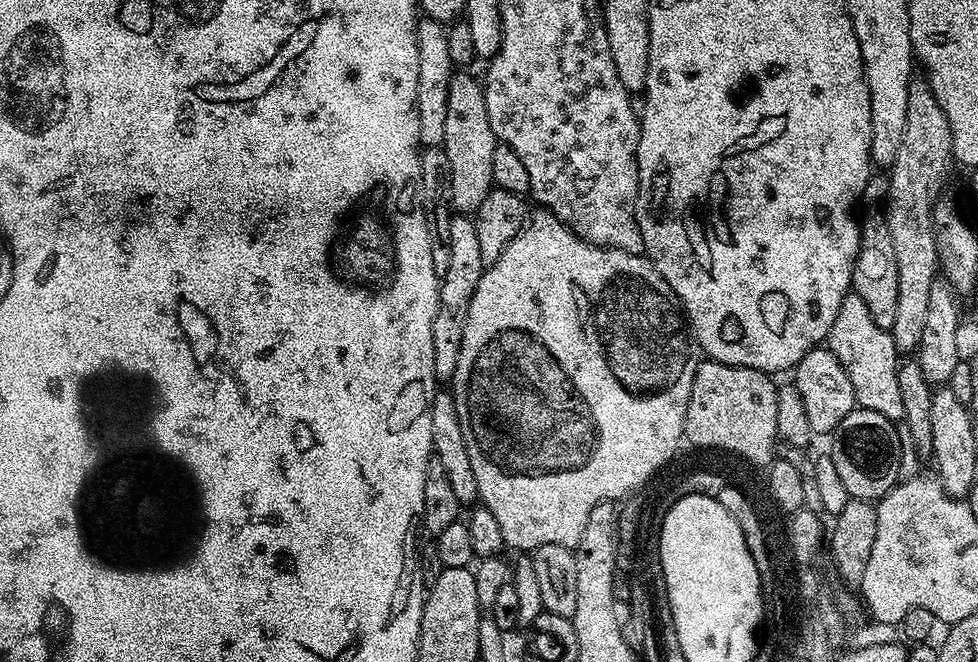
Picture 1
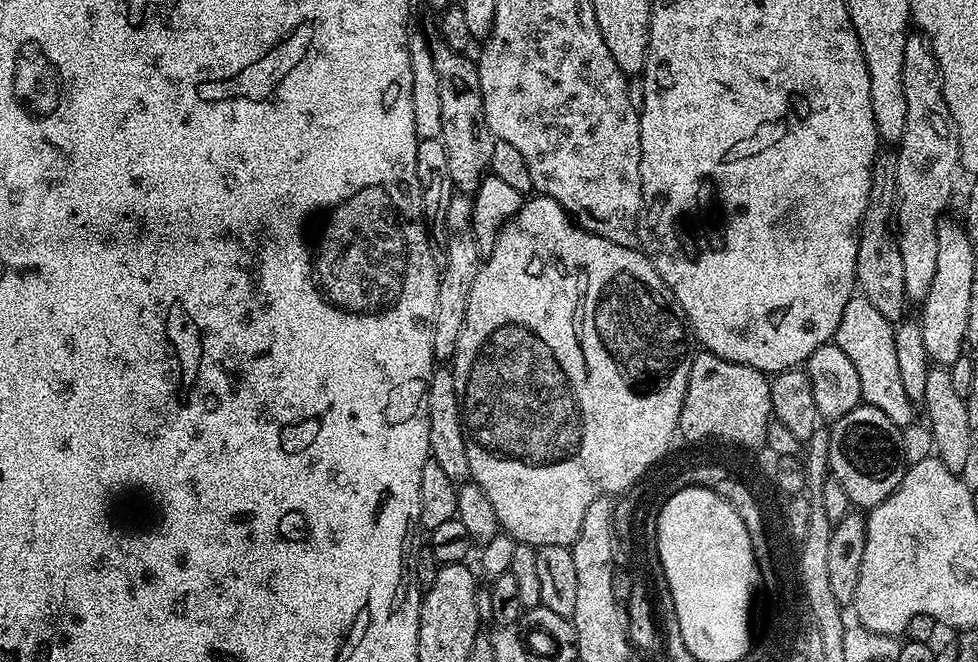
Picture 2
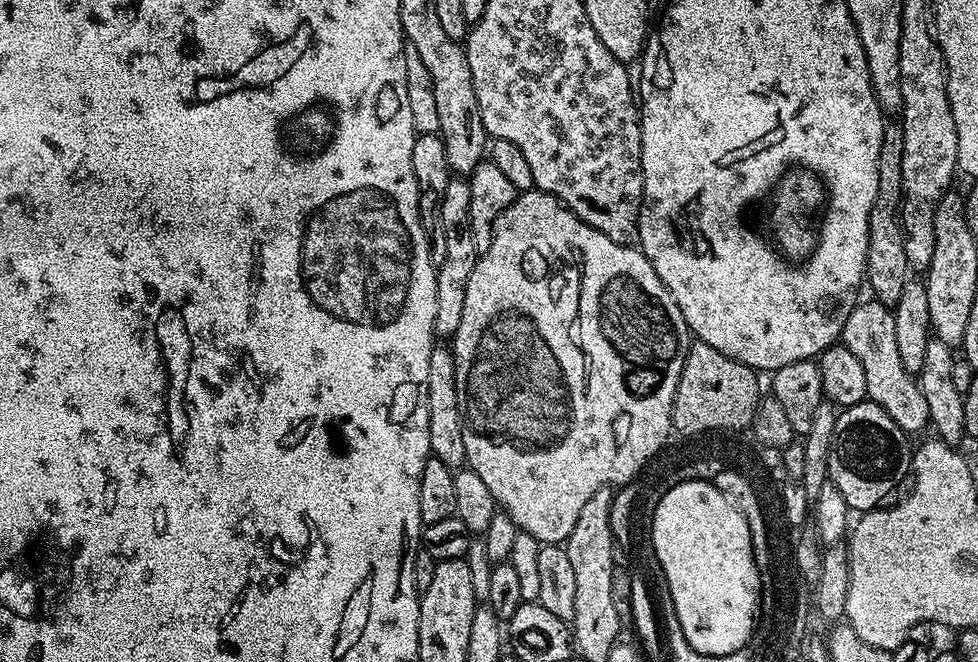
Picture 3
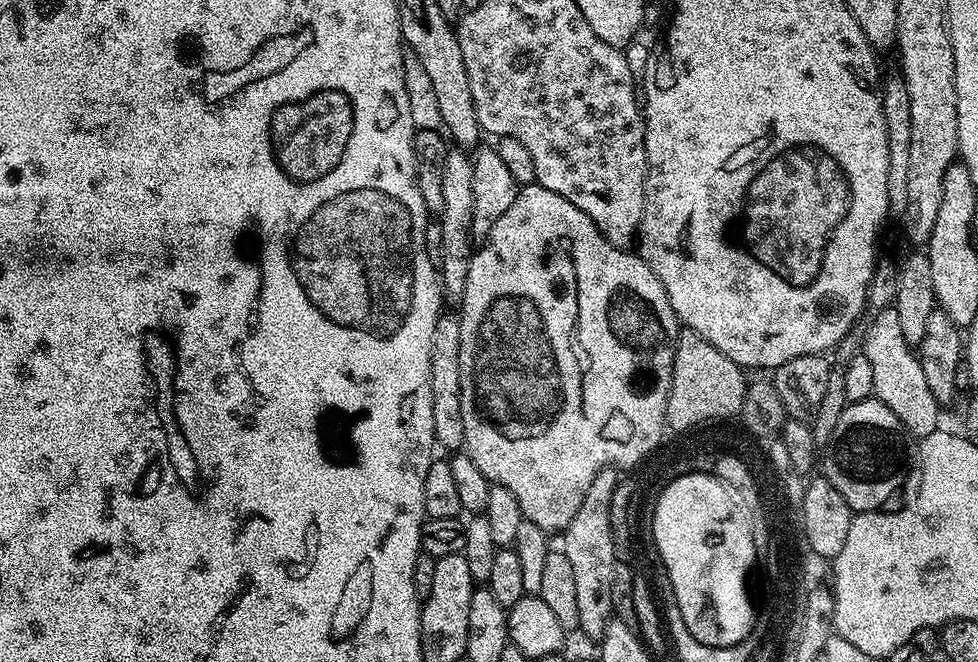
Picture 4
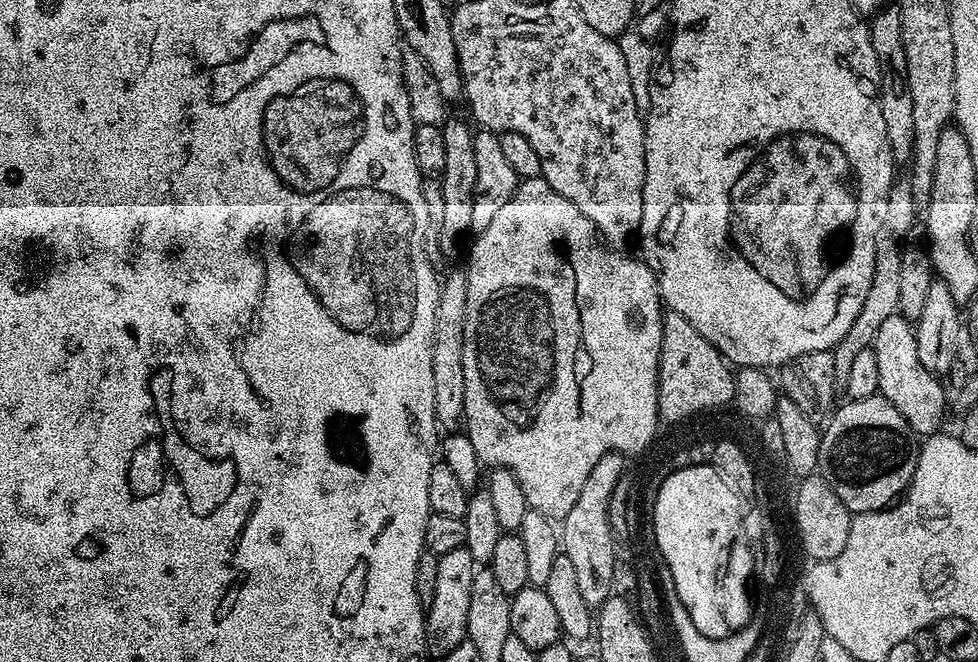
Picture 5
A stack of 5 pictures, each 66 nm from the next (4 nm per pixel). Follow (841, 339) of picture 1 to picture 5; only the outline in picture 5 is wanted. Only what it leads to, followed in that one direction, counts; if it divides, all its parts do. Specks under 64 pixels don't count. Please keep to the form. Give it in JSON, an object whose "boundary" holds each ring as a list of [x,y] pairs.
{"boundary":[[[895,314],[878,327],[876,337],[871,345],[874,358],[878,358],[878,386],[879,395],[906,418],[906,422],[917,437],[927,438],[941,431],[946,412],[946,396],[944,400],[945,385],[937,373],[926,370],[922,361],[918,359],[916,349],[916,330],[905,316]]]}

